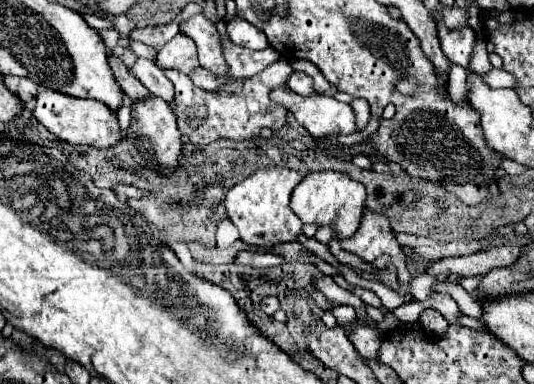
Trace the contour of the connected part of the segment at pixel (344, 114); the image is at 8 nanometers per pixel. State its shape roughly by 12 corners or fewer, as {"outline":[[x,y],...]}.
{"outline":[[285,86],[271,100],[315,138],[355,132],[351,106],[299,96]]}

